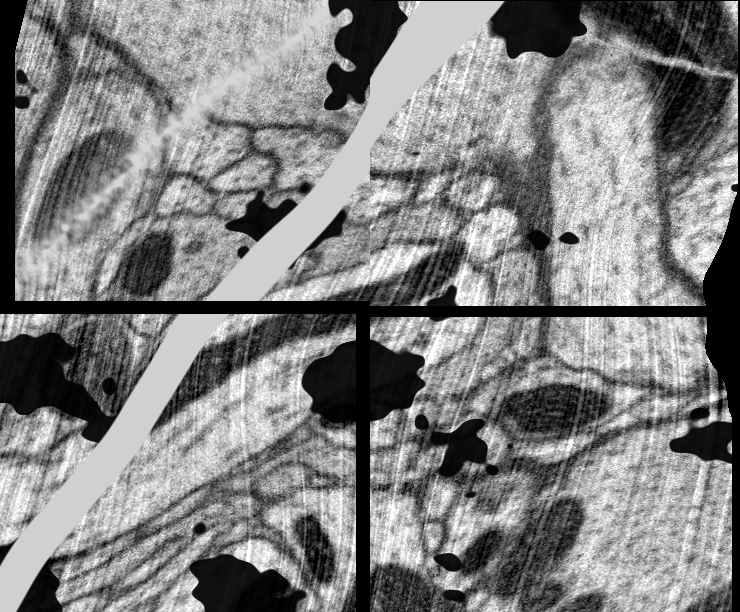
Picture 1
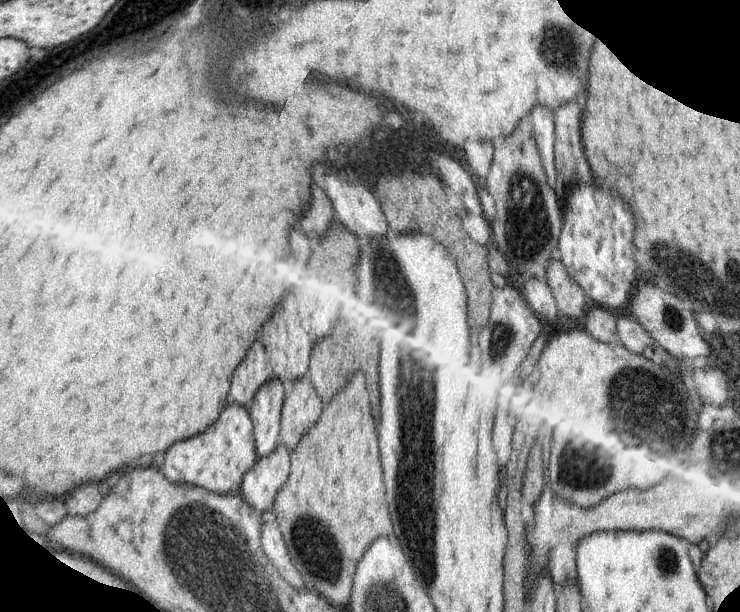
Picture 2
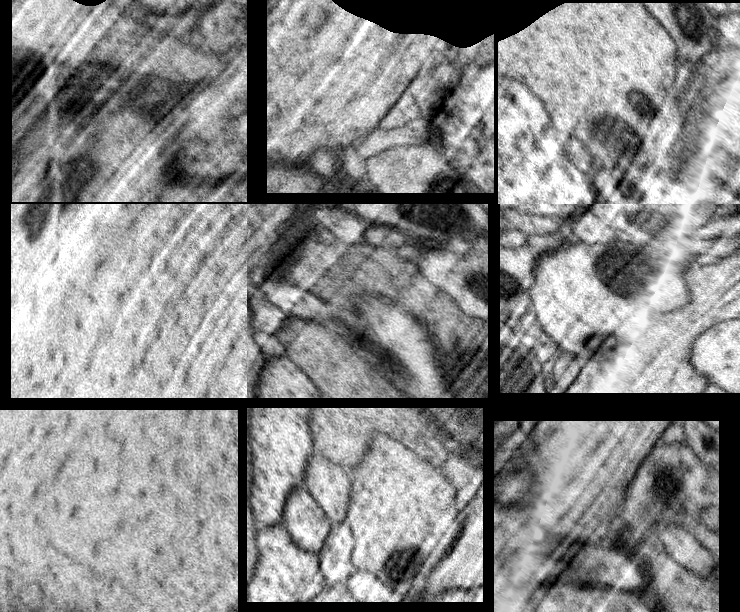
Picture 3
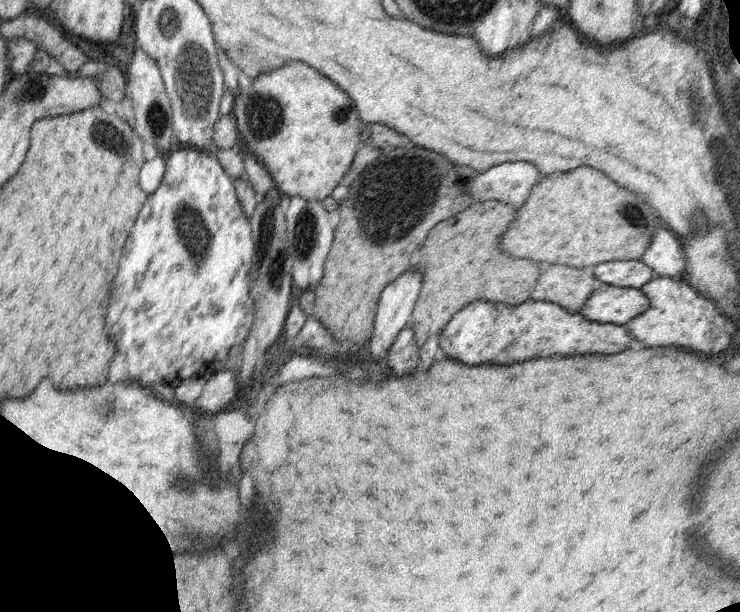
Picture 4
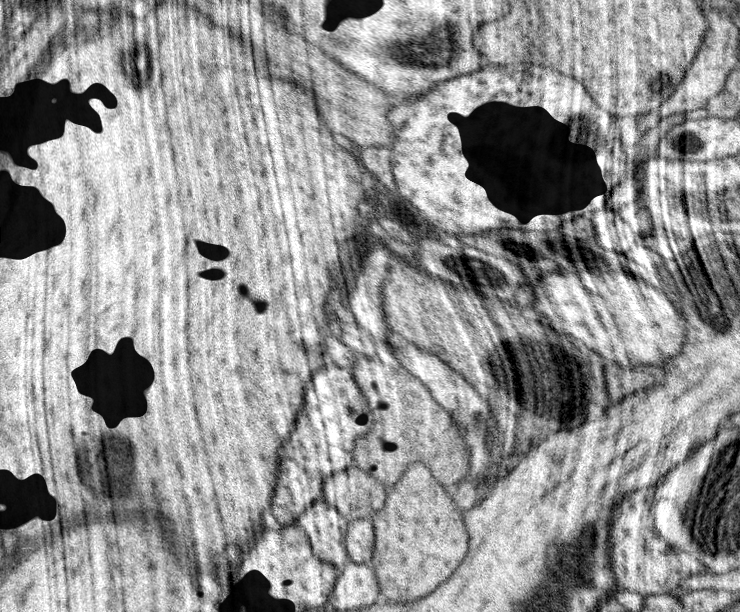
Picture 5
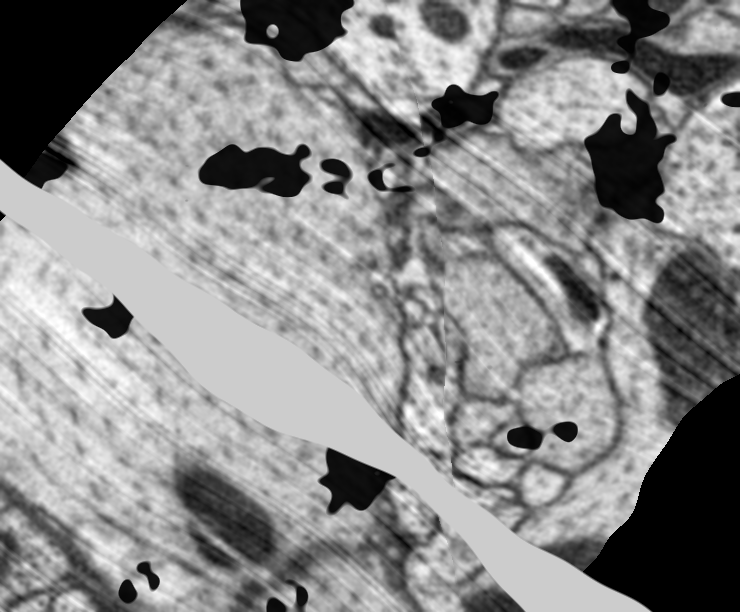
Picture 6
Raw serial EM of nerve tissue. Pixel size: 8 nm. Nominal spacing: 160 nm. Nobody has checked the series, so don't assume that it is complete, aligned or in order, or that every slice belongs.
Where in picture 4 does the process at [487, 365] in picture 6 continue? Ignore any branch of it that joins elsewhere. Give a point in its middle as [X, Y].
[461, 255]

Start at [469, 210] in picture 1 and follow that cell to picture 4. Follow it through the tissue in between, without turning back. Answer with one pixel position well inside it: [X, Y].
[402, 356]

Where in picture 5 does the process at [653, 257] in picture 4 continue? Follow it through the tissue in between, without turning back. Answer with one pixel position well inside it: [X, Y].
[358, 586]

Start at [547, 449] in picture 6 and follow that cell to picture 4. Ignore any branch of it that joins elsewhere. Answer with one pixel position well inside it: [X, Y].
[575, 218]

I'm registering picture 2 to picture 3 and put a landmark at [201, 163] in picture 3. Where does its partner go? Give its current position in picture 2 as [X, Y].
[350, 41]

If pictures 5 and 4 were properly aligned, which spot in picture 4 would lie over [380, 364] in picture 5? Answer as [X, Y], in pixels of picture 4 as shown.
[426, 309]

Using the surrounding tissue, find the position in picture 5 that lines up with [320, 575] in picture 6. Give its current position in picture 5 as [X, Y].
[150, 502]

